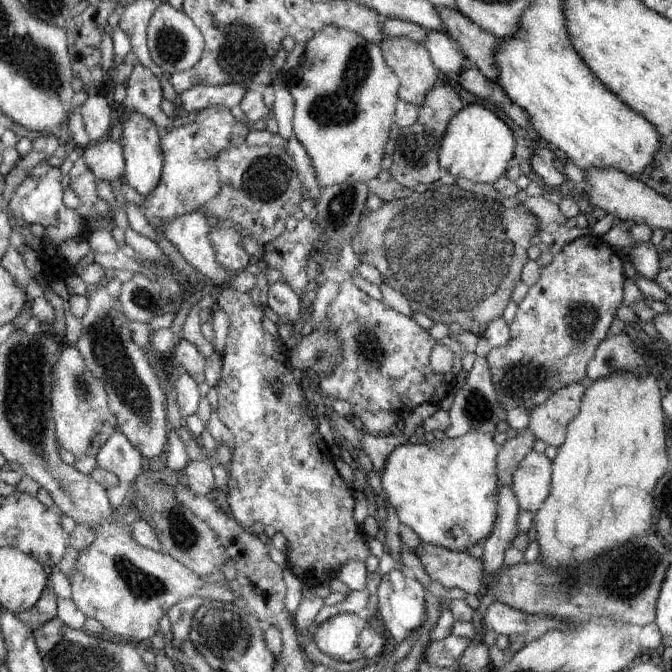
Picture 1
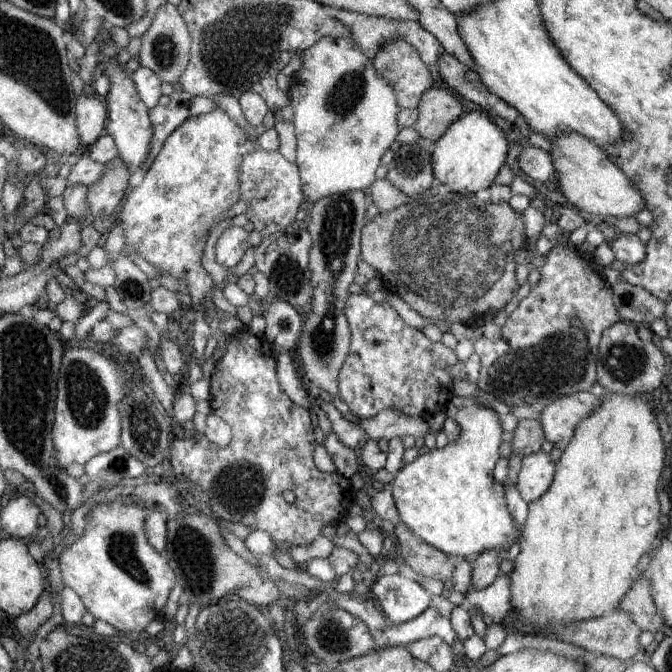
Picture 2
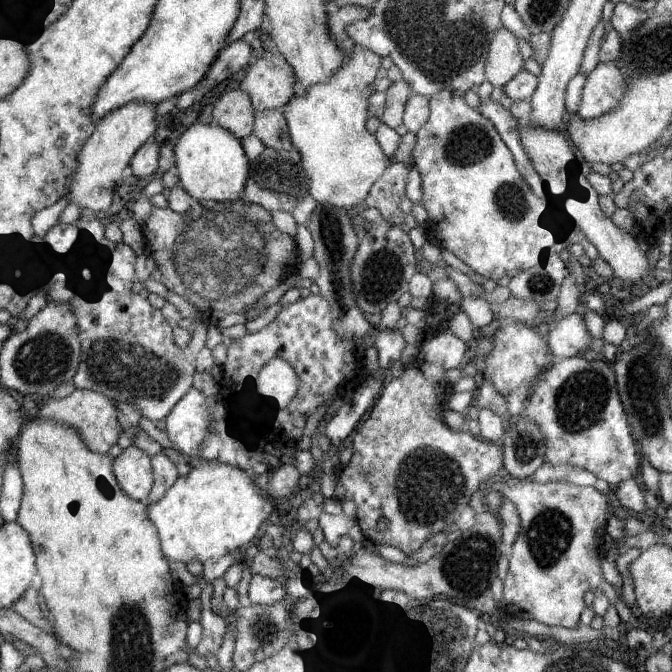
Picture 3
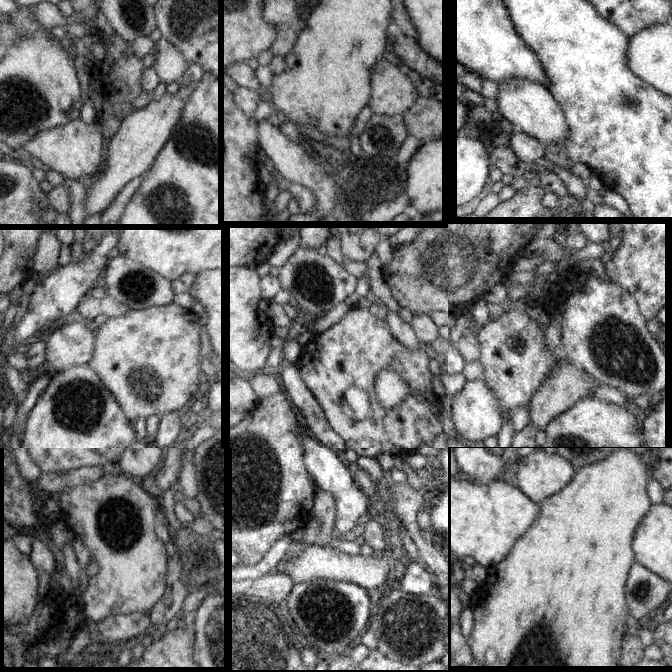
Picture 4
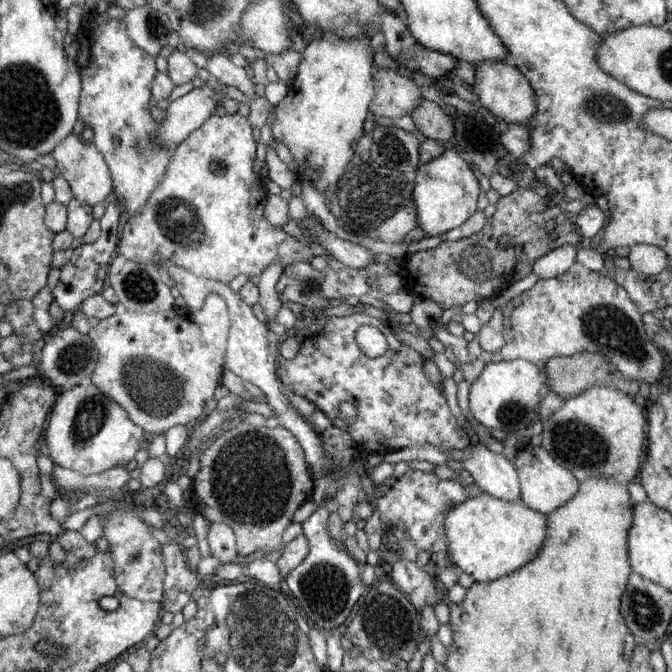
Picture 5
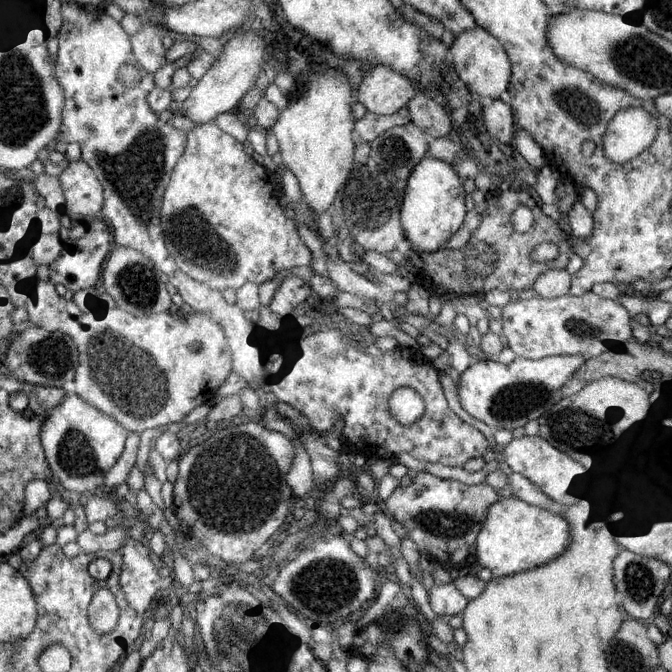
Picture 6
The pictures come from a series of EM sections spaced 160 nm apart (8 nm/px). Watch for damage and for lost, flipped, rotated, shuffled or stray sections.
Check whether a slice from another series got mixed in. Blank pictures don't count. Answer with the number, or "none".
none

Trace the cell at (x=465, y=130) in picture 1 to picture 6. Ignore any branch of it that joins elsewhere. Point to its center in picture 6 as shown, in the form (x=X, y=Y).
(x=435, y=205)

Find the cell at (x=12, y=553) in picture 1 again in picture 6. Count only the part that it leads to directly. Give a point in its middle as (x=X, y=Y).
(x=3, y=606)

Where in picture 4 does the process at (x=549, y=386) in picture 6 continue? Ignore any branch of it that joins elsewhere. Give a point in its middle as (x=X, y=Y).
(x=477, y=415)

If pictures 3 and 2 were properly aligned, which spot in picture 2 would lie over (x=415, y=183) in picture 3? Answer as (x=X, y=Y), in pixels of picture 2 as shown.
(x=256, y=183)

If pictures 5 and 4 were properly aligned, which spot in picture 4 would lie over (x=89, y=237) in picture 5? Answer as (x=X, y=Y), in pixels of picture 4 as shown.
(x=83, y=237)

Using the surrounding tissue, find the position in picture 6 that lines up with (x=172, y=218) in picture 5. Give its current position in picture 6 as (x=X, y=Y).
(x=171, y=216)

